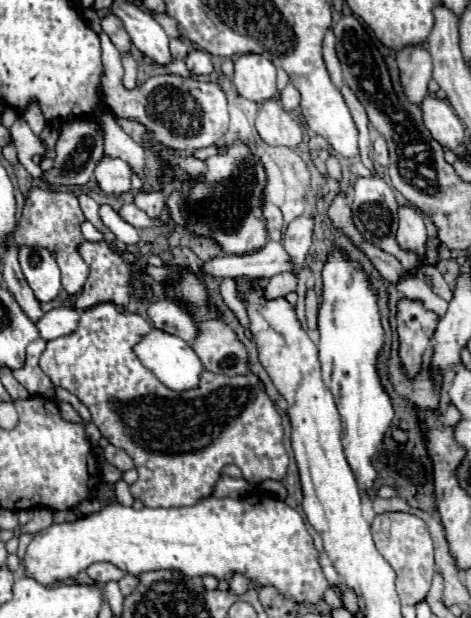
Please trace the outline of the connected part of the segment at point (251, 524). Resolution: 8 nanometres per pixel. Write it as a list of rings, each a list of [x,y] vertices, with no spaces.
[[[266,492],[246,498],[210,496],[184,508],[134,510],[118,502],[108,504],[98,514],[40,530],[28,544],[24,576],[50,588],[96,562],[110,562],[132,576],[170,568],[186,576],[210,574],[220,580],[240,572],[262,586],[276,586],[296,602],[318,602],[328,590],[302,516]]]

